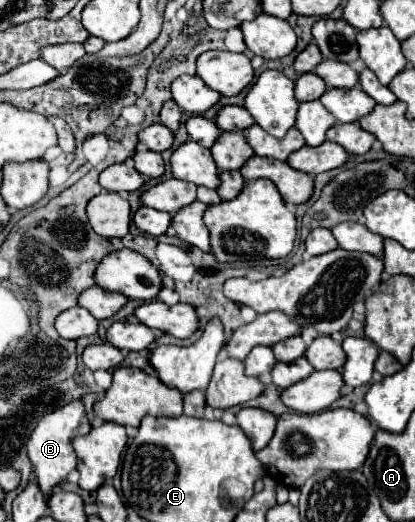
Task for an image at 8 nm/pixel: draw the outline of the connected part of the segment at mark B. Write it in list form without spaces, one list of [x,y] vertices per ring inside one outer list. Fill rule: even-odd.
[[[71,401],[69,405],[55,409],[53,413],[45,415],[39,421],[39,425],[35,427],[35,431],[31,433],[31,437],[27,441],[27,455],[33,465],[33,475],[37,479],[37,485],[45,497],[49,497],[53,487],[57,487],[61,481],[65,481],[69,477],[71,471],[77,469],[77,455],[71,447],[71,441],[73,441],[73,437],[87,435],[89,431],[91,431],[91,423],[87,419],[87,413],[85,413],[85,407],[81,401]]]

